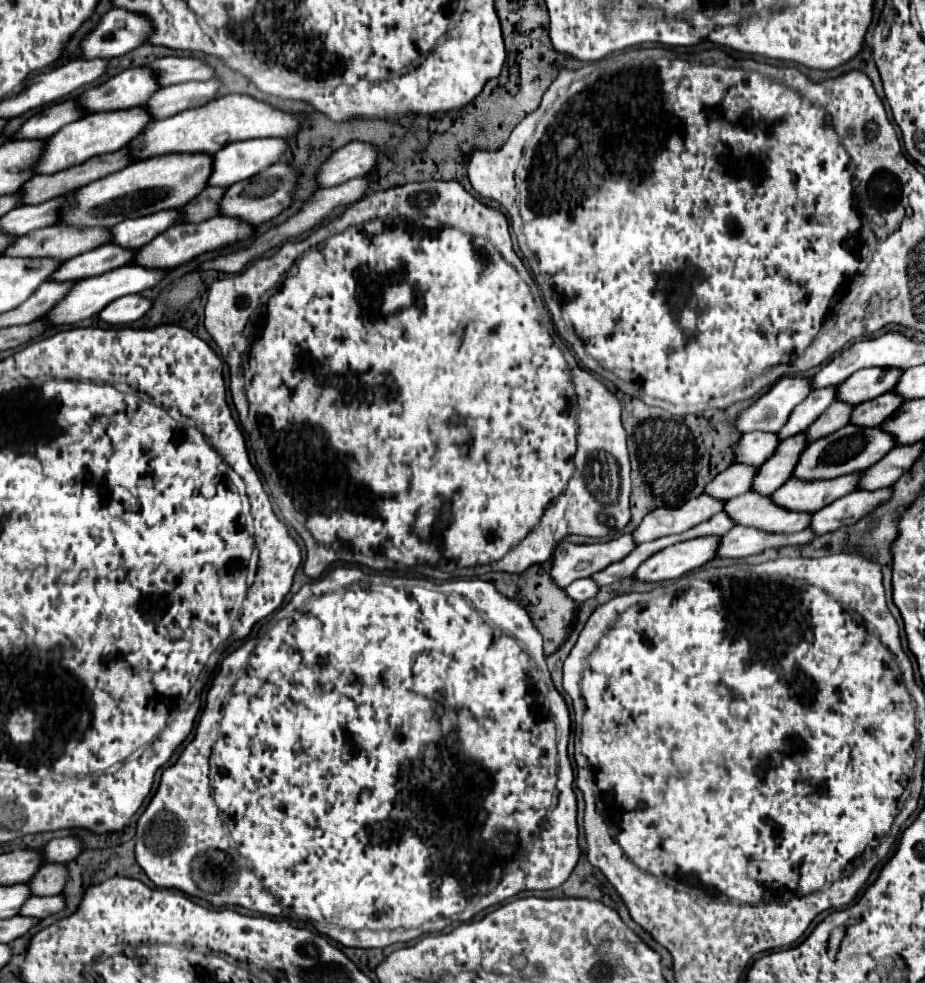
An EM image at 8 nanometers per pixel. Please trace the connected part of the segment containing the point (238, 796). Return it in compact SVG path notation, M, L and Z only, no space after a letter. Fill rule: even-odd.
M341 565L341 567L335 567L333 571L327 571L323 575L323 579L327 579L327 581L303 585L293 595L293 599L283 609L279 609L257 631L255 637L247 639L237 651L233 651L229 657L223 659L221 671L215 675L213 685L207 693L207 705L201 715L201 725L197 725L195 739L183 749L179 761L173 767L163 771L157 793L153 795L151 803L139 817L137 835L135 835L135 855L137 855L137 863L143 867L147 877L157 887L181 889L187 895L213 903L215 907L239 905L249 911L257 911L257 913L271 915L271 917L305 921L305 923L313 925L317 931L321 931L325 937L329 937L345 947L363 947L363 949L387 947L393 943L407 943L411 939L417 939L419 935L424 936L424 933L433 933L433 929L435 931L449 929L449 923L469 922L482 911L506 902L507 899L519 895L521 891L547 891L559 887L571 875L571 871L575 869L577 859L579 859L577 799L575 799L575 791L573 791L575 776L567 752L571 720L568 707L552 682L544 655L543 639L537 633L537 629L533 627L533 623L529 623L529 615L525 615L525 609L517 607L517 603L513 603L511 599L503 599L503 595L491 583L481 581L479 578L433 582L424 577L408 578L395 577L385 573L366 573L359 566ZM367 931L377 931L377 937L367 937L365 935Z

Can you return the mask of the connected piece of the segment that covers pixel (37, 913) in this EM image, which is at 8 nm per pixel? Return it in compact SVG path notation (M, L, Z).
M53 895L53 897L29 897L19 915L25 915L25 917L35 917L35 919L45 919L49 917L51 913L57 913L61 911L65 905L65 899L61 899L59 895Z

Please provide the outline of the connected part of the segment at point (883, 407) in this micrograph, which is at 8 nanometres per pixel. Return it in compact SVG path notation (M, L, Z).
M893 391L887 395L881 395L869 403L861 403L861 407L855 407L851 413L851 423L859 427L879 427L883 419L889 417L891 411L899 407Z

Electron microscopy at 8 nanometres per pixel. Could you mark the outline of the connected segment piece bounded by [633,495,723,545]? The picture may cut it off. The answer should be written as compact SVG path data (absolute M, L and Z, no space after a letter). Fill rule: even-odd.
M699 495L697 499L691 499L689 503L677 509L655 509L645 515L641 525L633 531L633 541L639 545L665 535L683 533L689 527L701 523L703 519L711 519L715 513L721 511L721 507L723 503L717 503L717 499Z

